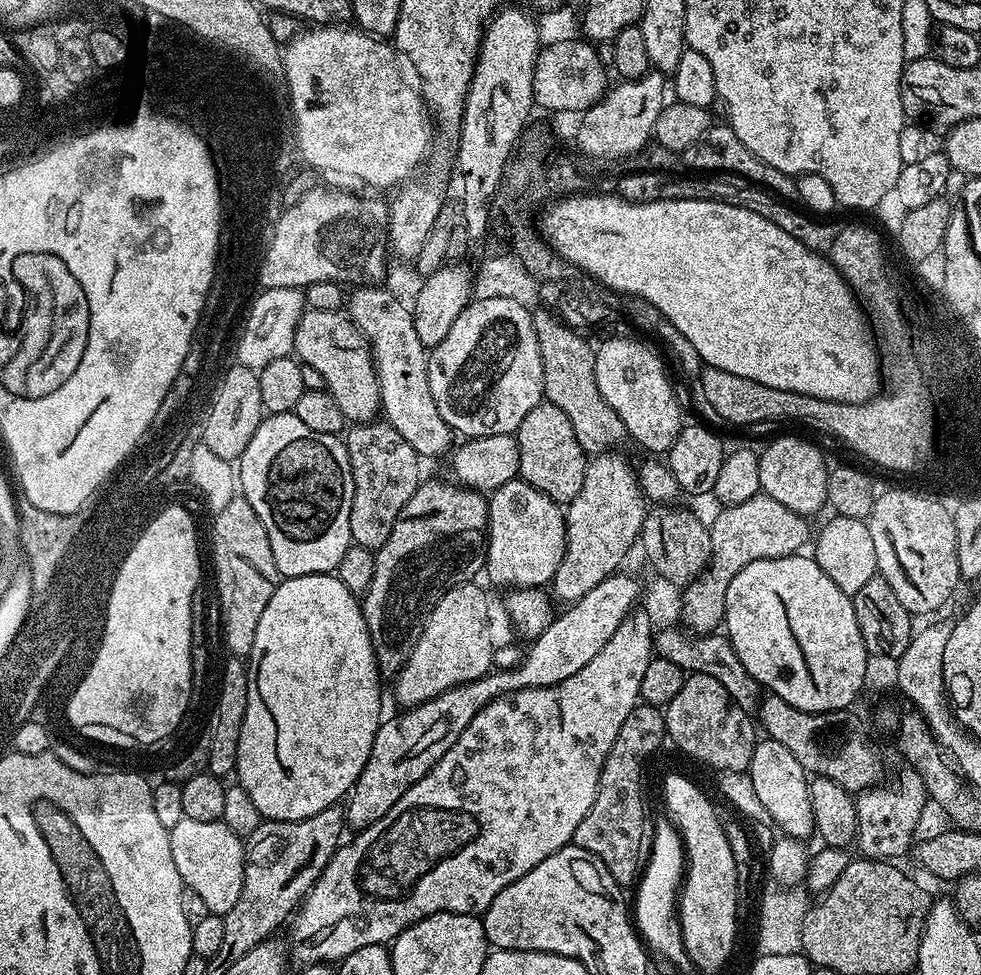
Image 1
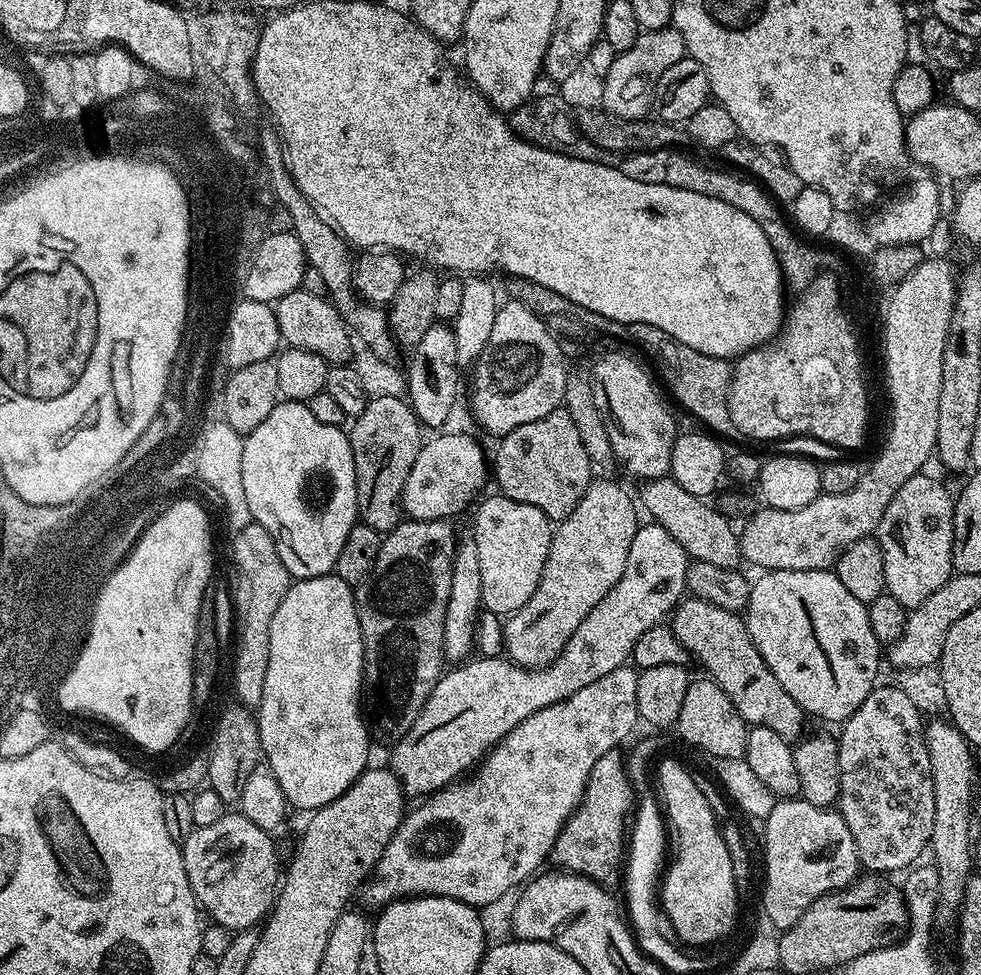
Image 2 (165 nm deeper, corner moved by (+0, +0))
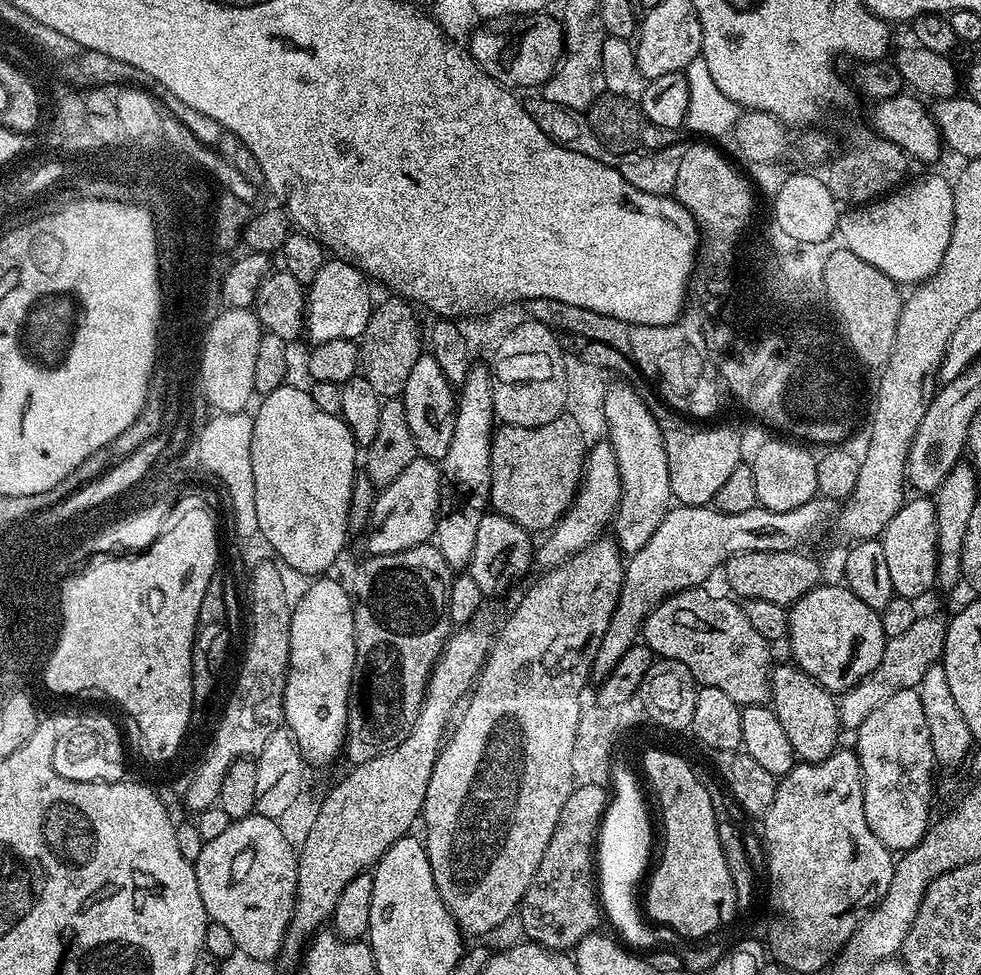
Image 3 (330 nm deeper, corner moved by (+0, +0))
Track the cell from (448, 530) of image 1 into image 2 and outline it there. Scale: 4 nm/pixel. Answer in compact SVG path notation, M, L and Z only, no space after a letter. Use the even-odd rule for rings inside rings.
M405 519L381 539L374 570L363 584L355 585L356 613L364 639L362 712L373 741L395 742L404 736L445 671L446 602L450 602L452 559L458 543L458 535L450 525L448 520Z

